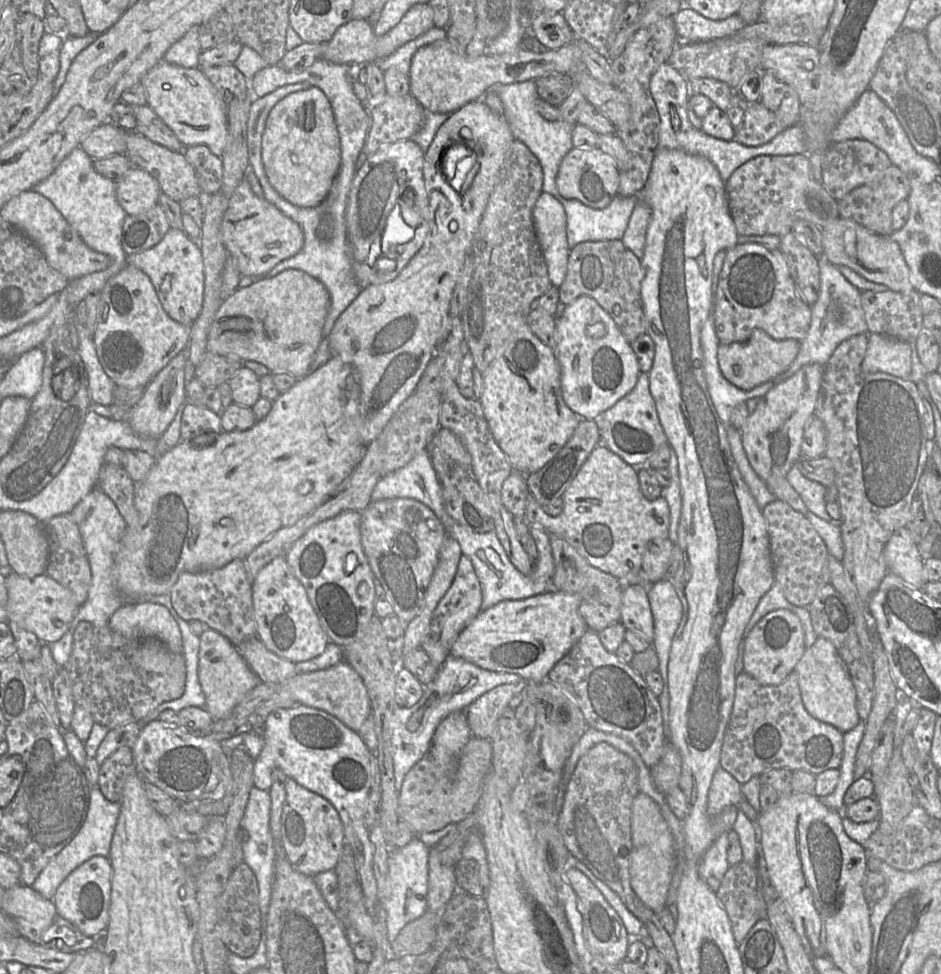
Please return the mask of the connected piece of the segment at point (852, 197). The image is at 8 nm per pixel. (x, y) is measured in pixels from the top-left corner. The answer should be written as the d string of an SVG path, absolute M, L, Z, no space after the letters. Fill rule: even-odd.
M893 164L872 181L851 191L838 201L839 215L851 219L868 230L882 236L890 236L892 228L892 211L896 204L907 200L910 193L910 183L904 172Z

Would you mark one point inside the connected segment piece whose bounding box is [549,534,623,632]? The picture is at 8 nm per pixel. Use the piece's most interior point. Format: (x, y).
(600, 592)

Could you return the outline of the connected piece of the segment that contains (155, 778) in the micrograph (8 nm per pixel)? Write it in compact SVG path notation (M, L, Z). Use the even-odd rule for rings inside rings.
M157 719L142 725L131 751L141 779L176 800L219 800L231 789L233 778L228 757L220 742L206 735L192 734L181 726L169 726Z

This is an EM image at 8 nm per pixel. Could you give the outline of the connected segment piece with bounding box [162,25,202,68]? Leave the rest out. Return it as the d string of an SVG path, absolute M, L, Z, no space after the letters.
M200 25L192 26L178 41L165 52L164 61L185 68L199 66L199 55L202 51L199 42Z

